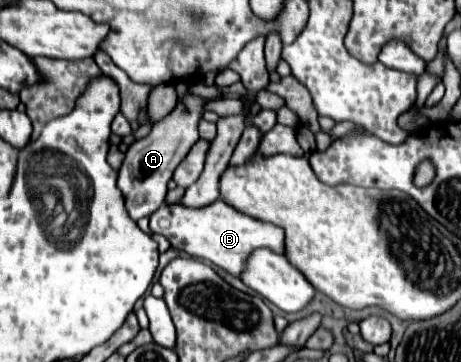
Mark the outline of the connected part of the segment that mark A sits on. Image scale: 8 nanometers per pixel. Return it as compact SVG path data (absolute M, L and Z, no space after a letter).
M186 91L182 95L182 101L162 121L152 125L150 135L134 141L128 147L124 163L118 171L118 187L126 199L126 211L134 221L152 215L164 203L166 185L172 179L174 169L178 167L178 163L186 157L190 147L200 137L198 135L198 123L202 119L206 103L208 101L204 97Z

